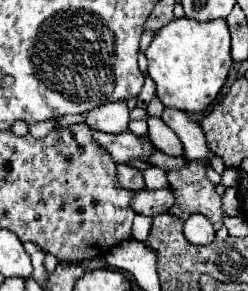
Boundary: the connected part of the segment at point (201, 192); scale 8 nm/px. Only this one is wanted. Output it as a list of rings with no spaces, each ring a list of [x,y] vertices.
[[[203,158],[203,160],[187,162],[181,170],[167,172],[169,188],[175,194],[175,204],[167,210],[167,214],[183,222],[191,214],[203,214],[211,222],[217,222],[217,220],[231,222],[231,216],[227,216],[225,212],[221,214],[221,208],[223,208],[221,198],[205,174],[207,166],[209,162]]]

